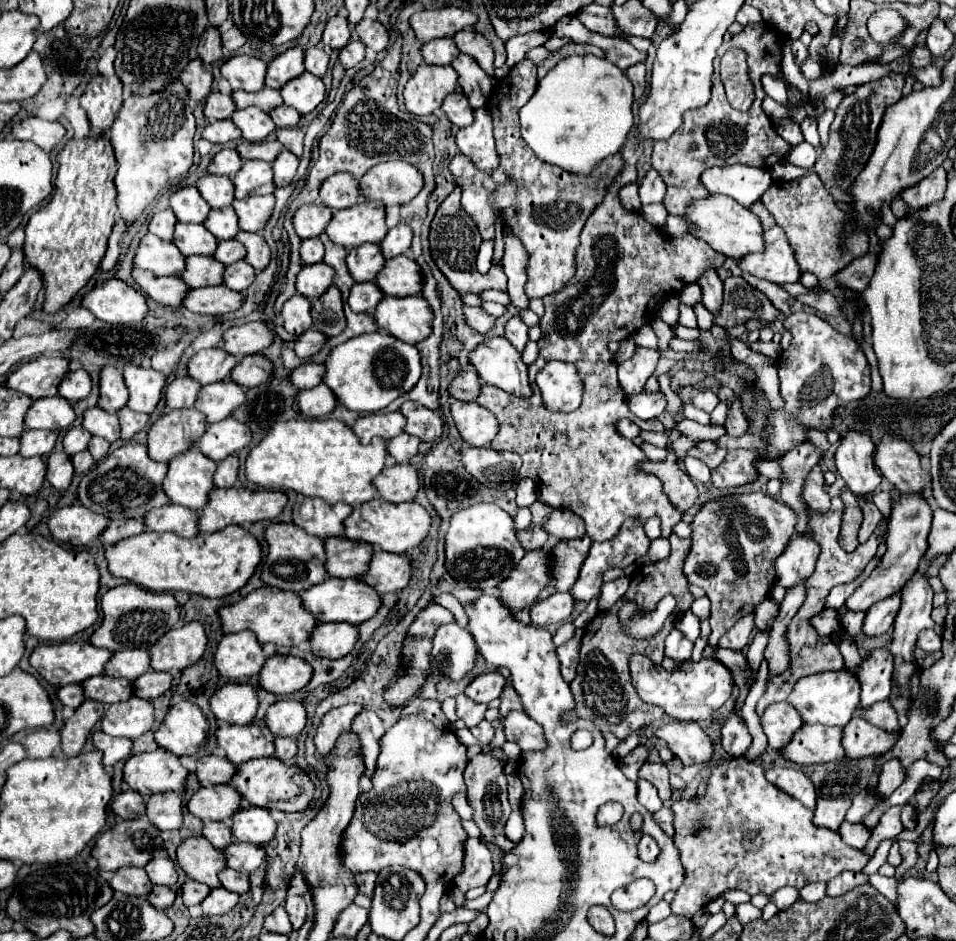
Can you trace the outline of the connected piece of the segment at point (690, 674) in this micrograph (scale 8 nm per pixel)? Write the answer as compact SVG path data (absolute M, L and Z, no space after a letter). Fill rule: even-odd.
M633 655L631 679L633 687L645 703L659 705L669 717L679 721L709 719L731 697L733 691L733 675L719 659L701 659L697 663L685 661L675 673L669 673L663 667L653 665L653 661L649 661L645 655Z

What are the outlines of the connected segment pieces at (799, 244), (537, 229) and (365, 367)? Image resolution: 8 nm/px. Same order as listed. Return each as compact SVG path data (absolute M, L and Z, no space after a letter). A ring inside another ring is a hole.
M815 172L795 179L791 183L785 183L785 181L775 183L761 197L761 201L769 209L769 213L775 217L777 225L781 229L785 229L801 271L815 273L819 277L819 281L833 279L833 275L837 275L853 259L863 257L869 251L869 235L865 235L863 231L853 233L845 241L845 245L847 245L845 251L839 249L837 235L843 227L845 211L835 205L835 199L829 195L829 191L825 191L825 185L821 183L821 179Z
M523 59L511 69L509 77L499 83L493 93L489 111L493 115L495 135L499 135L501 155L501 165L493 173L479 173L477 167L463 167L463 155L455 155L449 165L457 185L463 187L461 205L475 219L481 237L495 237L495 219L499 217L507 227L513 229L513 233L523 241L525 249L529 251L529 279L525 283L525 293L529 299L557 293L573 279L577 271L575 255L583 225L589 219L593 207L597 207L597 203L601 203L601 199L607 195L615 175L619 175L625 167L625 161L619 153L607 157L605 163L601 163L589 177L577 177L549 163L541 163L537 155L533 155L533 151L525 147L525 141L521 139L521 131L517 127L519 109L533 97L535 87L537 65L529 59ZM509 89L513 93L517 91L517 95L499 97L503 91Z
M375 331L353 337L347 343L337 345L325 361L327 373L323 383L337 395L337 401L347 409L377 413L397 397L405 395L421 377L417 347L383 333L385 331Z

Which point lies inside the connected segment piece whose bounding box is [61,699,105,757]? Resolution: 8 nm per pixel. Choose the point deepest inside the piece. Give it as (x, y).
(77, 729)

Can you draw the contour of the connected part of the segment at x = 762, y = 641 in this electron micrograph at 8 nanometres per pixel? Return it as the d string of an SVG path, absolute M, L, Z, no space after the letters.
M765 629L765 631L755 631L753 643L751 643L749 649L747 649L747 659L749 659L749 663L753 665L753 669L759 669L759 665L761 665L761 661L763 661L763 651L765 651L767 639L769 639L767 629Z

